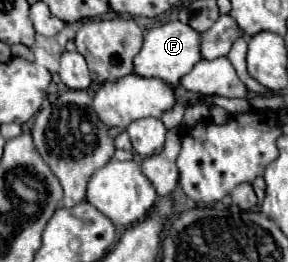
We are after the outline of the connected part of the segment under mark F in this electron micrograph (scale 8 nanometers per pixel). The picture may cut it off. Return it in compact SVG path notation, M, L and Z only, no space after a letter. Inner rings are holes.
M179 20L167 22L161 26L155 26L145 32L143 36L143 46L139 54L133 60L133 72L143 78L157 78L163 80L165 84L177 88L179 80L191 72L191 68L201 60L199 54L199 32L189 28L187 24L181 24Z

